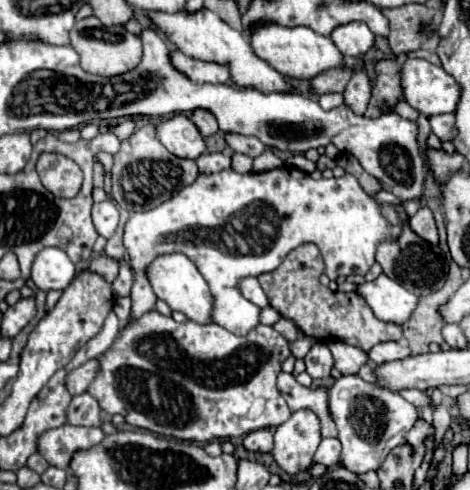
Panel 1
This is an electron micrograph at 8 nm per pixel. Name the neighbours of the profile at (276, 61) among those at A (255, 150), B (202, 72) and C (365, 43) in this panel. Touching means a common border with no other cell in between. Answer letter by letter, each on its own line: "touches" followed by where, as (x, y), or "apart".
A: apart
B: apart
C: touches (335, 45)

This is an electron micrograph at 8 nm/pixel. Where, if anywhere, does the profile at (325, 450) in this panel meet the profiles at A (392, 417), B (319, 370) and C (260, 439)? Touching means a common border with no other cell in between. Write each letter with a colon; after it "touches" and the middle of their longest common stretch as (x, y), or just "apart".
A: touches (340, 449)
B: apart
C: apart

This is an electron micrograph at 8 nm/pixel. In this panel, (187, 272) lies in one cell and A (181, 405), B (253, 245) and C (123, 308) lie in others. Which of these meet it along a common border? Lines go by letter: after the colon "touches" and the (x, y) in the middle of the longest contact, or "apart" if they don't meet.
A: touches (199, 323)
B: touches (197, 271)
C: apart

